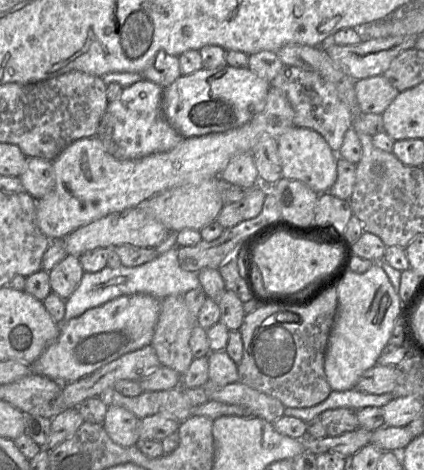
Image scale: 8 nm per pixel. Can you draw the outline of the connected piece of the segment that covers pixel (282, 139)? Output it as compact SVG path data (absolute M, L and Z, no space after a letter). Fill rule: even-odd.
M292 127L277 138L277 144L283 178L300 181L318 194L326 193L330 190L337 179L338 154L330 148L322 135L308 128Z

